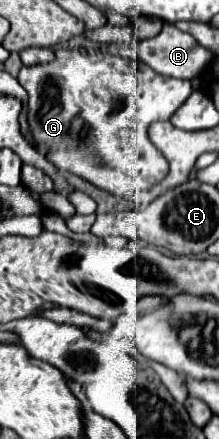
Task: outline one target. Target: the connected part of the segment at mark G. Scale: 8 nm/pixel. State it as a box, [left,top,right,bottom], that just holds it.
[17,49,193,197]

